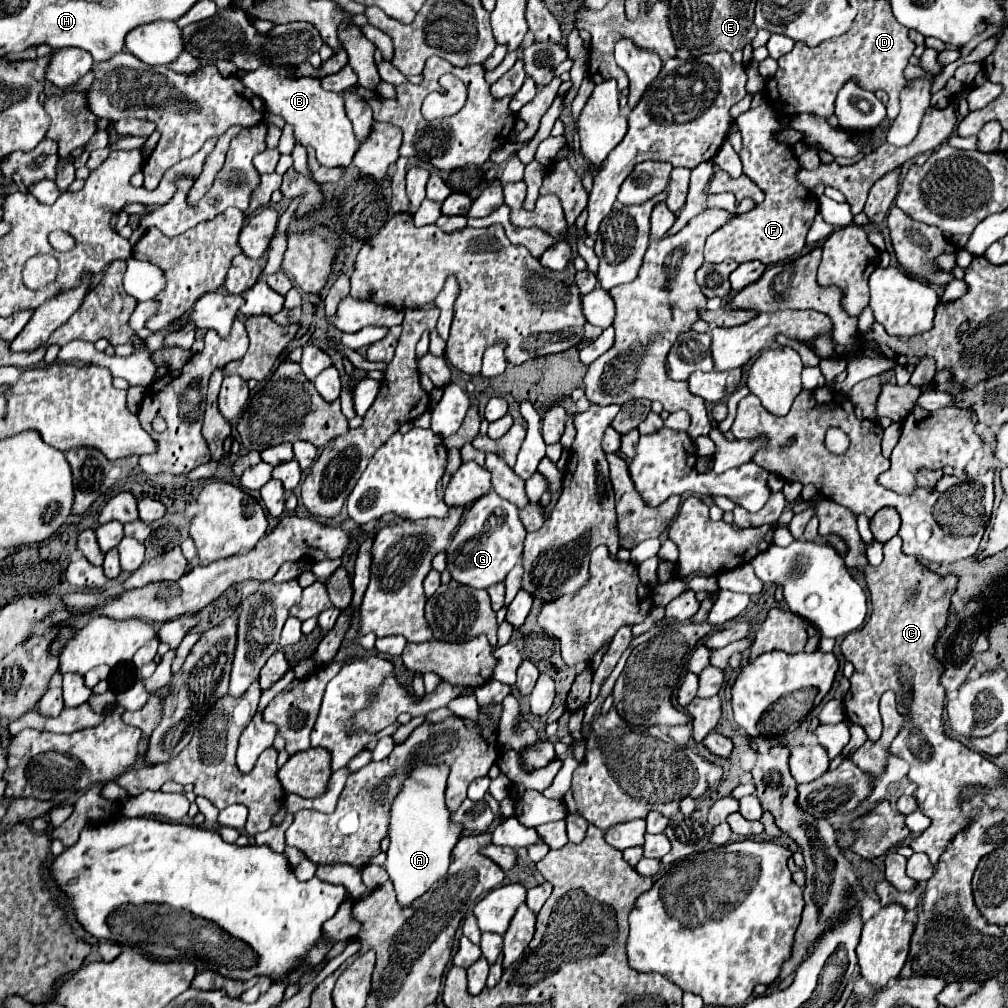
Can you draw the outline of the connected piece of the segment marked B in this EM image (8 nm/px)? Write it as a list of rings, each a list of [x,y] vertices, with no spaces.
[[[262,65],[256,71],[242,75],[240,81],[244,81],[244,87],[252,89],[252,93],[256,93],[264,101],[270,113],[282,115],[284,121],[294,127],[294,137],[302,145],[308,143],[314,147],[320,165],[346,169],[352,163],[352,157],[356,155],[360,143],[354,137],[350,119],[346,117],[342,95],[324,91],[320,79],[312,77],[290,79],[290,67]]]

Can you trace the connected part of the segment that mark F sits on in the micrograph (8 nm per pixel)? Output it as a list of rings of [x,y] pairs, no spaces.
[[[770,105],[748,109],[736,119],[736,123],[742,135],[740,159],[744,163],[744,173],[764,191],[764,201],[746,217],[734,217],[706,239],[704,263],[722,263],[724,259],[734,259],[736,263],[760,261],[764,265],[772,265],[790,259],[804,249],[806,233],[820,205],[812,191],[798,185],[796,175],[802,169],[800,161],[794,157],[790,145],[776,141],[780,121],[776,121],[776,113]]]

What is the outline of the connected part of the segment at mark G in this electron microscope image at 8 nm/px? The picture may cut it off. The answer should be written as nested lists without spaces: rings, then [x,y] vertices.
[[[494,491],[480,497],[466,513],[466,519],[458,527],[448,547],[448,571],[456,581],[474,589],[488,589],[490,585],[502,583],[508,571],[522,557],[526,529],[518,517],[516,505],[502,499]]]

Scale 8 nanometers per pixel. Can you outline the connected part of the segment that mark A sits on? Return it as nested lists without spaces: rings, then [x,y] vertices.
[[[418,765],[410,771],[410,777],[404,781],[404,787],[390,805],[390,847],[386,851],[384,869],[394,883],[396,897],[402,907],[410,905],[426,893],[432,883],[446,875],[450,853],[464,831],[462,825],[452,825],[450,821],[450,811],[444,801],[446,779],[448,765]]]

